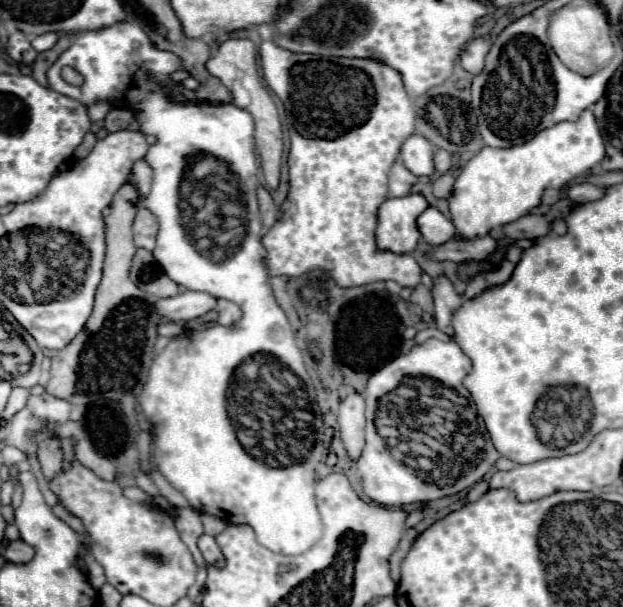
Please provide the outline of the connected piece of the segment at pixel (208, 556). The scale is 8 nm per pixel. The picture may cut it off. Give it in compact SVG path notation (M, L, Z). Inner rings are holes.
M202 535L198 539L198 549L202 551L202 555L206 559L206 565L224 565L224 557L222 557L220 547L218 547L218 543L216 543L214 537Z

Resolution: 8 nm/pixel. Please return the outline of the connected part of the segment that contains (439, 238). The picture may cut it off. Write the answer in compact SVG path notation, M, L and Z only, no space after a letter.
M428 207L418 217L416 225L418 225L418 231L420 231L422 239L432 247L444 245L444 243L448 243L448 239L454 239L454 235L456 235L450 219L446 215L442 215L436 207Z

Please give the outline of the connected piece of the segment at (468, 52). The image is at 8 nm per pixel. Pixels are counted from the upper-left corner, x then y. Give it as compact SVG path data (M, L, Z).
M478 37L474 41L470 41L460 57L460 65L472 73L472 75L480 75L480 71L484 69L484 57L490 51L490 37Z

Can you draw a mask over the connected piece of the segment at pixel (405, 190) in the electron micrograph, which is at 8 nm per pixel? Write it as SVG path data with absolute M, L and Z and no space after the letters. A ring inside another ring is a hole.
M398 159L390 171L390 197L404 197L410 193L412 185L418 181L416 175L412 175L402 161Z

